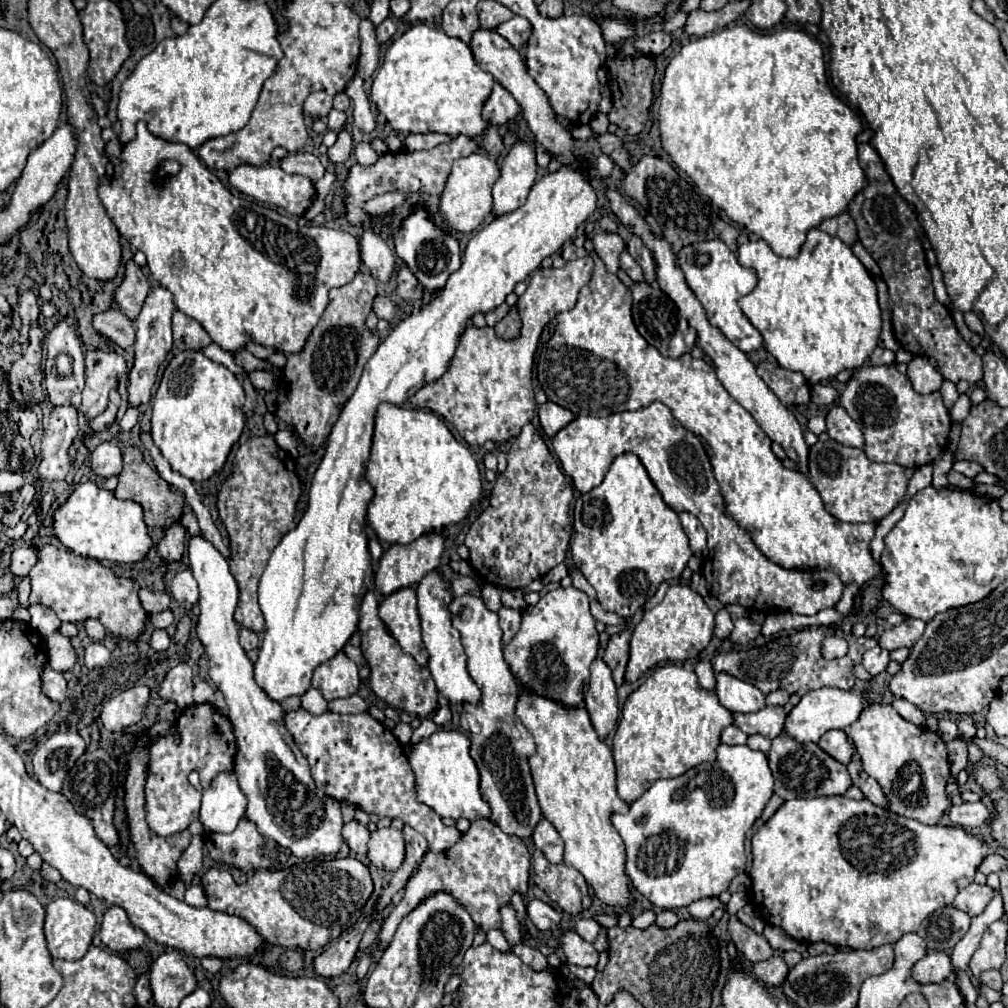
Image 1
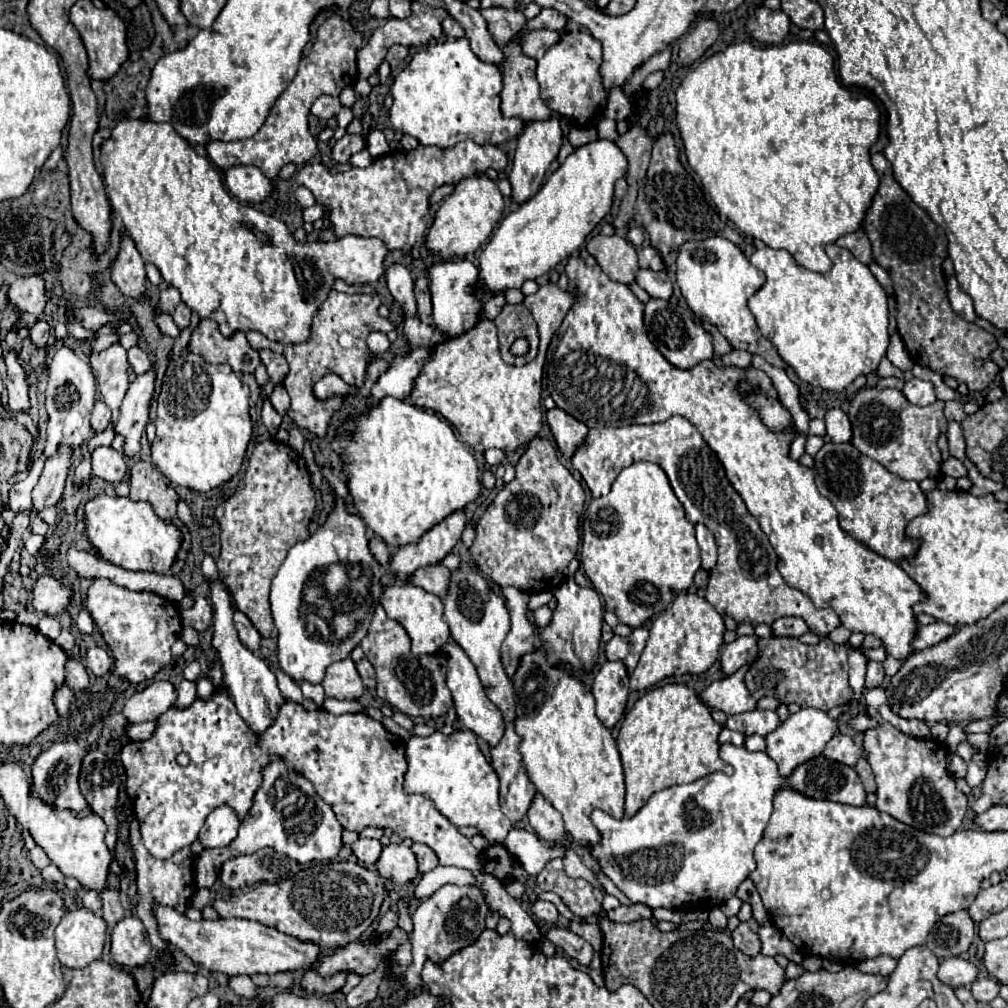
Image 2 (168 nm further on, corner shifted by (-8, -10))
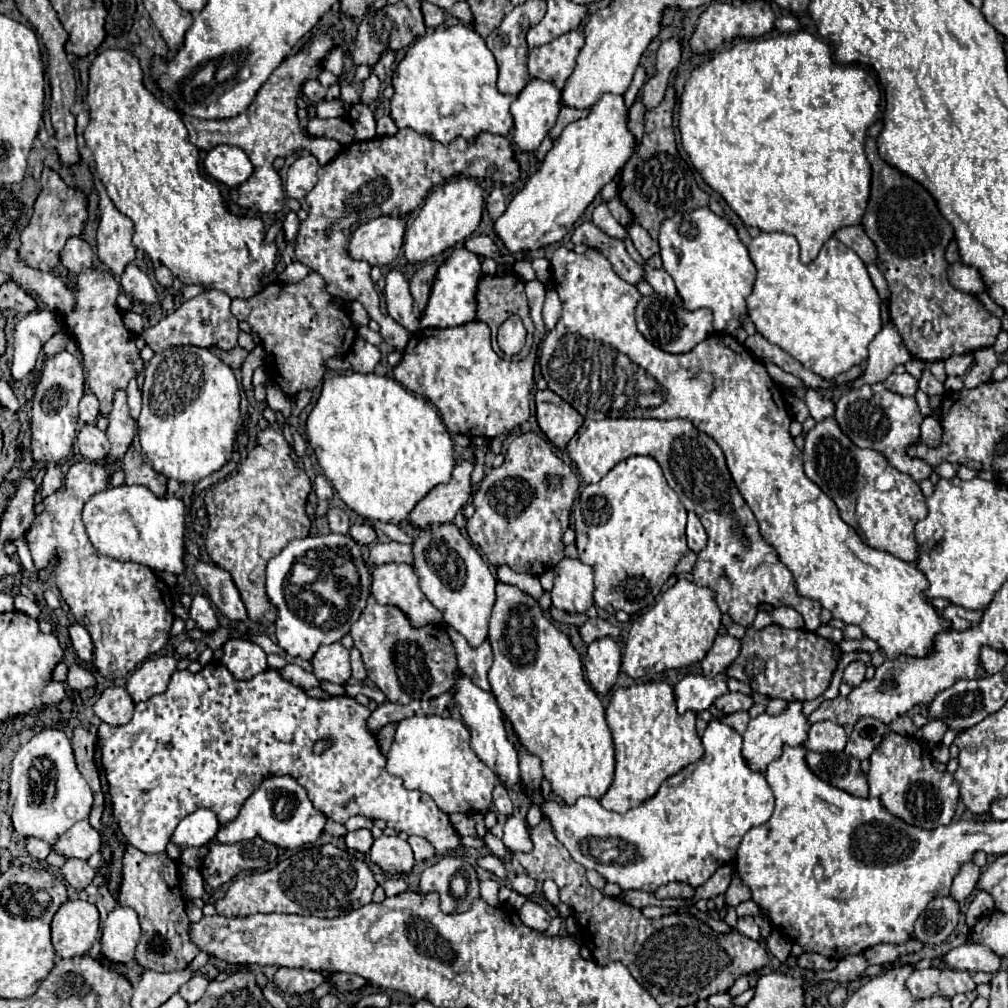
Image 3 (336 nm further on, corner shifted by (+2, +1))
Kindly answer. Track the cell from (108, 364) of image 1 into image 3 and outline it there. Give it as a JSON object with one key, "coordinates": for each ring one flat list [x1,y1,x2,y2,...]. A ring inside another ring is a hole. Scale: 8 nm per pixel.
{"coordinates":[[84,394,80,400,80,424,94,424,98,418,98,400,94,394]]}

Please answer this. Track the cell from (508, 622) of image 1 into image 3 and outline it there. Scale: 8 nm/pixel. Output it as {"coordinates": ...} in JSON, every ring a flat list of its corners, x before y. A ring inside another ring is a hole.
{"coordinates":[[444,626,444,628,446,628,446,632,454,644,456,658,458,658,458,670,464,676,468,676,476,686,480,686,482,690,490,690,488,670,490,670,492,658,494,658,490,644,484,642,478,648,472,648,456,630,452,630,450,626]]}

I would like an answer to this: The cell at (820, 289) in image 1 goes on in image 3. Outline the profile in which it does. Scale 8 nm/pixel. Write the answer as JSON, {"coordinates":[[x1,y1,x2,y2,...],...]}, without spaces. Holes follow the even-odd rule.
{"coordinates":[[772,232,756,236,748,246,750,258,758,270,752,294,748,296,748,314,756,330,772,344,794,356,804,368,812,370,824,380,834,380,838,374,862,364,868,358,868,344,880,332,880,298,868,276,866,264,854,250,840,240,830,238,822,246,818,258,812,264,800,262,800,248,794,236]]}

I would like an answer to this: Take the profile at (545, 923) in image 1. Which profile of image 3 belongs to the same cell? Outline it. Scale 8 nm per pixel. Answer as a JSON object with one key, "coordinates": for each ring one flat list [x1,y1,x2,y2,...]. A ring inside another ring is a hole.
{"coordinates":[[518,874,518,876,512,880,512,888,514,888,518,894,522,894,522,896,532,896,532,894,536,894,538,884,536,884,536,880,532,880,528,874]]}

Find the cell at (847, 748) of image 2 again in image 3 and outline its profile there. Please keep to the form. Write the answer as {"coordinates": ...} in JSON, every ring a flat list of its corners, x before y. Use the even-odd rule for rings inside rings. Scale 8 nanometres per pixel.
{"coordinates":[[824,720,812,724,806,740,806,748,814,752,842,752,846,746,846,732,842,726]]}

